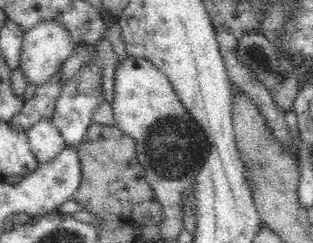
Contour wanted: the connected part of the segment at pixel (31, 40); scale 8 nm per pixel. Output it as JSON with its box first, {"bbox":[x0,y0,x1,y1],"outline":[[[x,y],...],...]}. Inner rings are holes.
{"bbox":[19,19,74,87],"outline":[[[56,19],[40,21],[23,35],[19,67],[29,84],[38,87],[52,79],[74,51],[74,38]]]}

